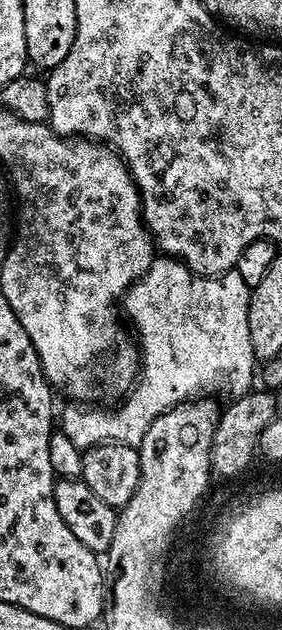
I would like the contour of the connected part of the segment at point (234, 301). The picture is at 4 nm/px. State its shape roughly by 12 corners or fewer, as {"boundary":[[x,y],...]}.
{"boundary":[[155,258],[124,293],[140,375],[115,412],[61,409],[72,446],[141,444],[213,388],[256,384],[251,289]]}

